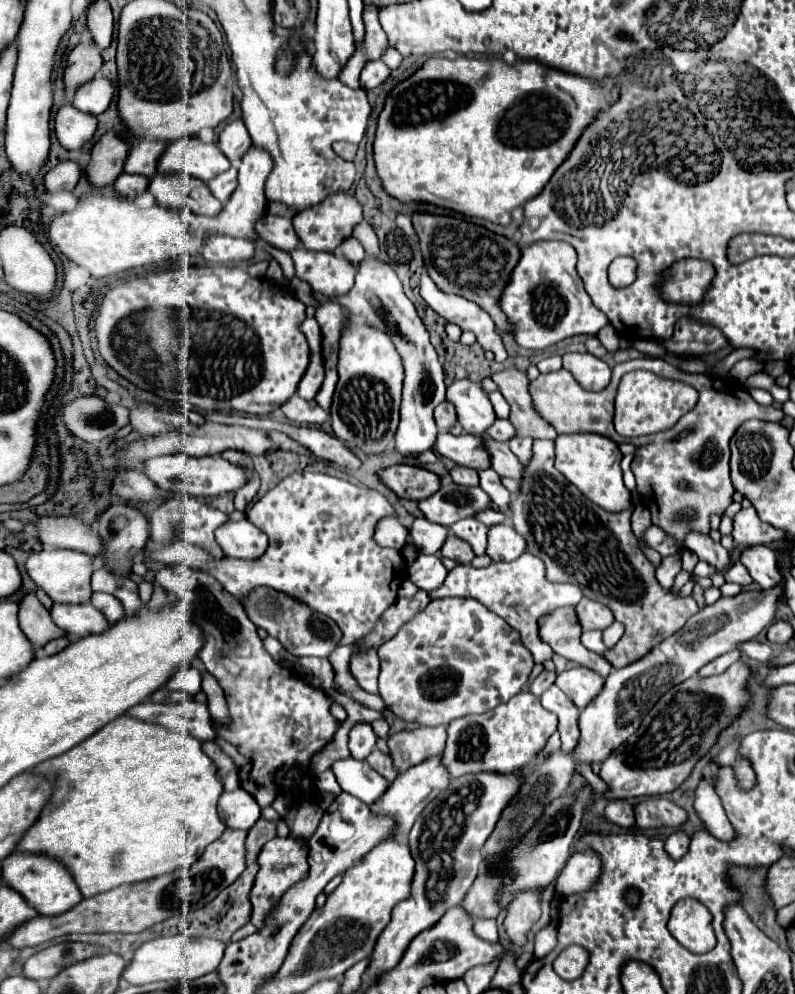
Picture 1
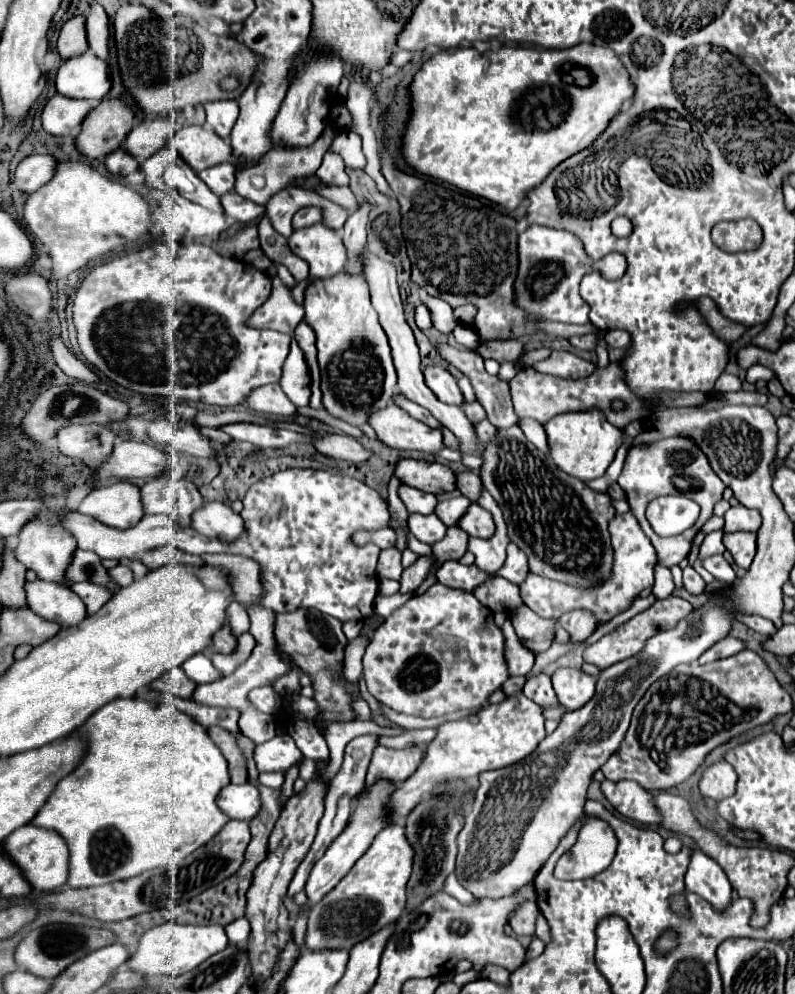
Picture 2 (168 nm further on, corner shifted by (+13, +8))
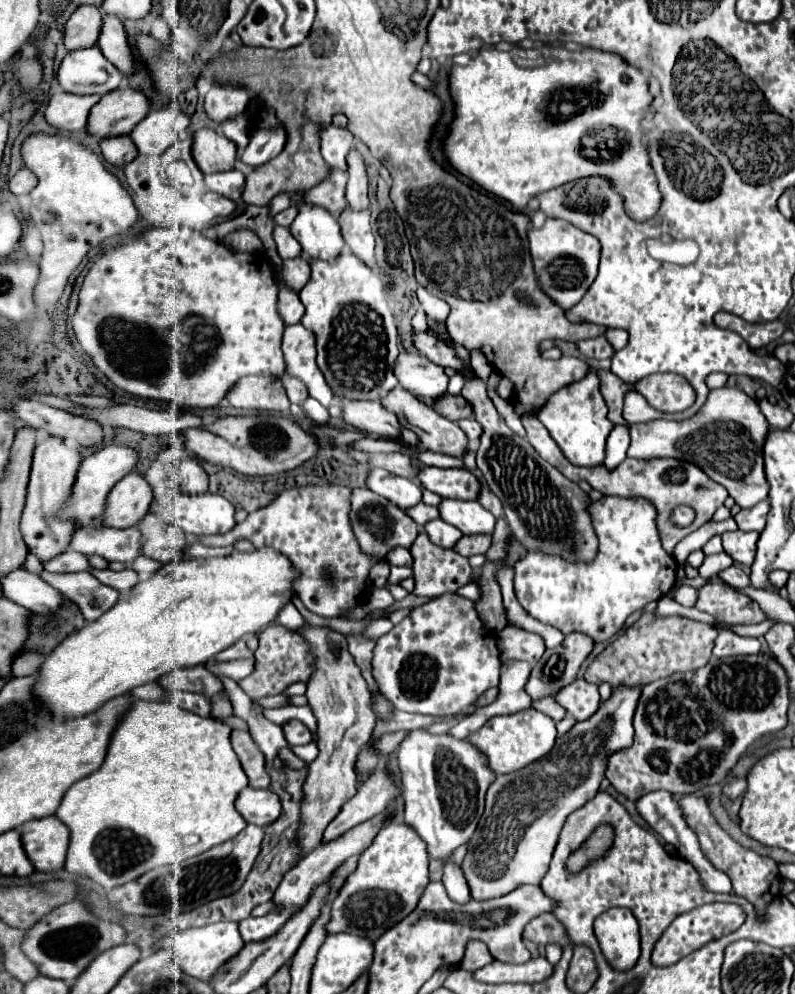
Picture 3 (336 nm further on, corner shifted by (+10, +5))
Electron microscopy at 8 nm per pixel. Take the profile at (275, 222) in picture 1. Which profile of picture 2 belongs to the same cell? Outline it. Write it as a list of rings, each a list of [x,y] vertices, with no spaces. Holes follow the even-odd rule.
[[[234,191],[222,195],[222,197],[220,197],[220,203],[222,203],[224,213],[226,213],[228,217],[232,217],[232,219],[236,219],[236,221],[242,221],[242,223],[246,223],[246,225],[258,221],[258,219],[262,217],[262,213],[264,213],[264,207],[260,207],[260,205],[256,205],[256,203],[244,199],[244,197],[240,197],[240,195],[234,193]]]

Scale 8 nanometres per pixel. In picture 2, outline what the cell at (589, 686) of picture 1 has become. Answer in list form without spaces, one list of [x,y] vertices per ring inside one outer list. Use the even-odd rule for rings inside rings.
[[[558,669],[552,675],[552,685],[566,711],[576,711],[594,697],[596,679],[580,669]]]

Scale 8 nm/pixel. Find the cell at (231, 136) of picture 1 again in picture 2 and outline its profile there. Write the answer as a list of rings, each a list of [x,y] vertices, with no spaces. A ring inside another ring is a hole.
[[[210,101],[204,105],[206,109],[206,123],[212,131],[220,137],[228,139],[236,119],[238,119],[238,101]]]

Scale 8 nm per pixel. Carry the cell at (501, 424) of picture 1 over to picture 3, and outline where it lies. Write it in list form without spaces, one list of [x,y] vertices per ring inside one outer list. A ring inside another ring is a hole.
[[[445,394],[443,398],[439,398],[435,402],[435,410],[451,422],[459,422],[463,418],[473,416],[473,406],[469,404],[469,400],[465,400],[463,396],[453,396],[453,394]]]

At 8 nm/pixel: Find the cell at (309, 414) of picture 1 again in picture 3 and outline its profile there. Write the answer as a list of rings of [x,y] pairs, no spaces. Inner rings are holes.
[[[247,376],[239,380],[227,400],[235,408],[243,410],[275,410],[275,412],[289,412],[289,398],[281,380],[275,378],[261,378],[261,376]]]

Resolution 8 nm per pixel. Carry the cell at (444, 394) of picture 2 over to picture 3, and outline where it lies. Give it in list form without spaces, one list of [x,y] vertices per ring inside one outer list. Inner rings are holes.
[[[411,352],[399,354],[395,364],[395,376],[403,388],[425,398],[443,396],[449,384],[449,376],[441,366],[429,362],[421,354],[411,354]]]

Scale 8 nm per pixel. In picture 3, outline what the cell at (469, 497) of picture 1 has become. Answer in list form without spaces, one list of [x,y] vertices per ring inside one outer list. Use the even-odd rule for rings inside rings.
[[[371,468],[367,476],[367,488],[377,492],[379,496],[391,500],[403,510],[409,510],[411,506],[419,504],[423,498],[421,486],[409,478],[399,478],[387,470]]]

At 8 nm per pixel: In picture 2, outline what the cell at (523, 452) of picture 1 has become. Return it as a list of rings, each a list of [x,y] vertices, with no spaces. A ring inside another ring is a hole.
[[[488,419],[478,421],[478,423],[474,425],[474,429],[476,429],[476,435],[478,435],[478,443],[482,443],[482,445],[486,445],[486,443],[494,437],[494,433],[496,433],[496,427],[490,425]]]

